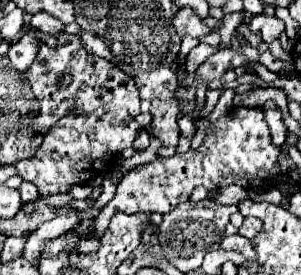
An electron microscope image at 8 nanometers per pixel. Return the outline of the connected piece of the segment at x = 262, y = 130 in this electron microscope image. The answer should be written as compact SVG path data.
M232 107L224 117L216 119L208 129L202 145L184 154L171 157L158 157L152 163L140 165L132 169L122 183L118 185L116 197L102 209L102 213L94 219L94 233L92 239L82 239L76 247L80 253L90 253L100 247L100 235L108 227L110 217L116 211L124 213L160 213L166 215L180 203L188 201L194 187L202 185L206 189L218 189L224 185L236 184L246 189L256 188L258 185L252 179L272 179L282 173L280 165L282 149L272 145L270 130L264 119L264 111L260 107Z

